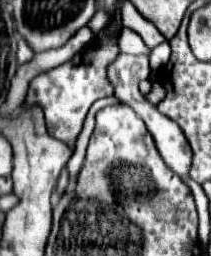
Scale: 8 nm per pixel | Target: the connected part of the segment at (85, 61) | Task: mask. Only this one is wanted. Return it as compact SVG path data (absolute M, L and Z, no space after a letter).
M107 37L107 39L97 39L97 43L89 45L83 55L75 55L71 61L41 73L35 77L29 85L27 93L27 103L29 105L41 105L45 109L45 119L47 119L47 129L49 133L63 141L69 147L75 147L75 141L83 129L85 117L89 107L99 99L99 97L109 97L113 95L113 85L107 79L107 67L113 63L113 59L121 53L117 45L119 37Z

